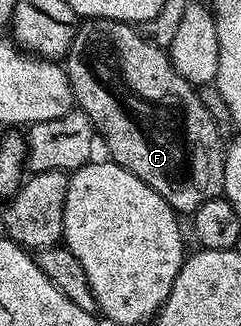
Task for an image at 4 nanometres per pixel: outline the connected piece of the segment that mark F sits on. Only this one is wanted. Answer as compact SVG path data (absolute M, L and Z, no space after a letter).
M103 17L83 20L64 58L66 75L77 108L90 116L101 140L106 140L109 160L148 183L179 214L193 215L208 199L223 196L224 134L208 115L201 92L177 73L169 52L134 29L133 24Z

